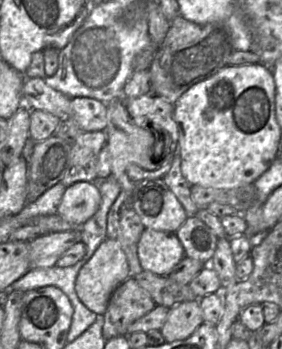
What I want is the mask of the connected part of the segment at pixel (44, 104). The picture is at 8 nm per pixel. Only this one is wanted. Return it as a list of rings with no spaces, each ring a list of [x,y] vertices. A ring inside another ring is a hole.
[[[26,78],[23,103],[31,110],[47,111],[58,118],[69,119],[71,98],[48,86],[43,78]]]

